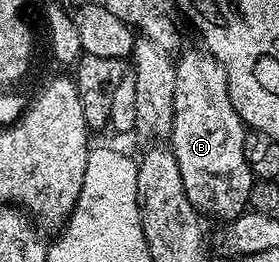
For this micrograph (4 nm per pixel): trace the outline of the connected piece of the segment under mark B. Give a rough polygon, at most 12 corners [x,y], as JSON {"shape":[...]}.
{"shape":[[209,50],[175,59],[170,149],[190,204],[231,220],[254,175]]}

